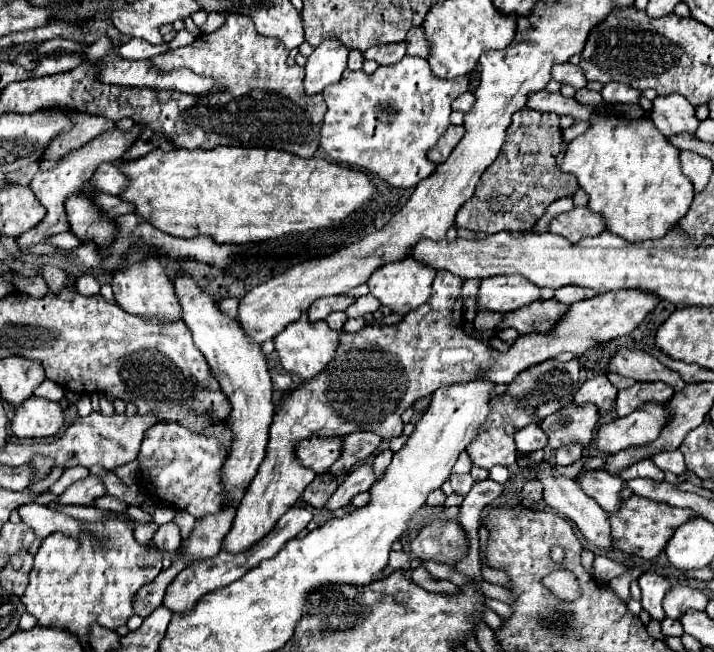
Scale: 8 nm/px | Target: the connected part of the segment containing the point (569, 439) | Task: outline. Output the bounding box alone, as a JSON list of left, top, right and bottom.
[541,405,601,449]

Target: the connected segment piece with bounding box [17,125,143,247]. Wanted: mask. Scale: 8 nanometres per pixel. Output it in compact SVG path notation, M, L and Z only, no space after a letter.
M135 125L135 127L129 129L129 131L121 131L121 129L115 127L113 131L105 131L105 135L99 135L99 137L95 137L95 139L91 139L87 145L83 145L83 147L67 153L65 157L61 157L53 169L49 169L49 171L41 171L41 169L39 169L39 171L35 173L33 181L31 181L31 189L33 189L33 193L37 195L39 203L47 209L47 215L45 215L45 219L43 219L37 227L25 231L25 235L21 235L21 237L17 239L17 245L19 245L19 247L37 245L37 243L45 241L47 237L51 237L51 235L55 235L55 233L69 231L69 219L67 219L67 213L65 213L65 201L67 201L71 195L75 195L77 191L81 191L81 187L85 185L85 181L91 179L93 171L95 171L101 163L113 163L113 161L121 159L121 155L125 155L125 151L127 151L127 149L135 143L135 139L141 135L141 129L143 129L141 125Z

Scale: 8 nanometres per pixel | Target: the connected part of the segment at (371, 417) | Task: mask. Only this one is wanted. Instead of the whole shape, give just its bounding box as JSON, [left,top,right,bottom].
[223,271,659,553]

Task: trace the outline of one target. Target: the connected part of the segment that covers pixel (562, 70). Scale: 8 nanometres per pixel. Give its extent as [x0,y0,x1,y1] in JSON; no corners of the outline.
[553,63,587,89]

